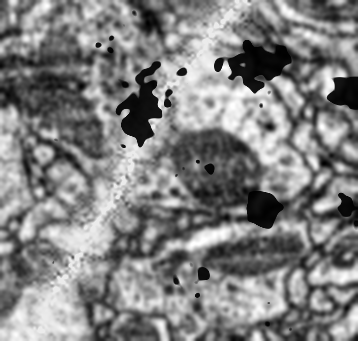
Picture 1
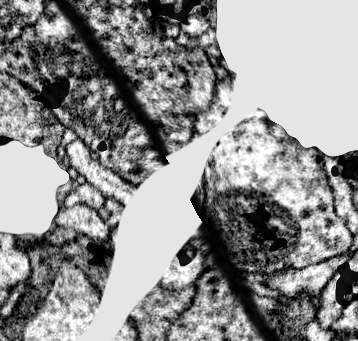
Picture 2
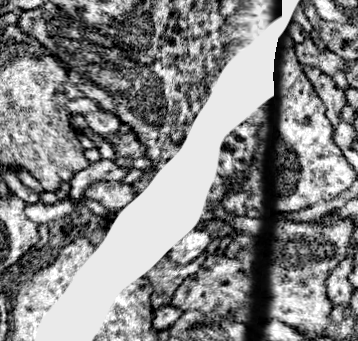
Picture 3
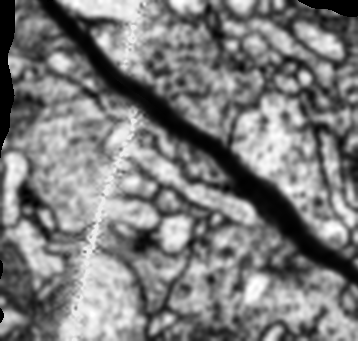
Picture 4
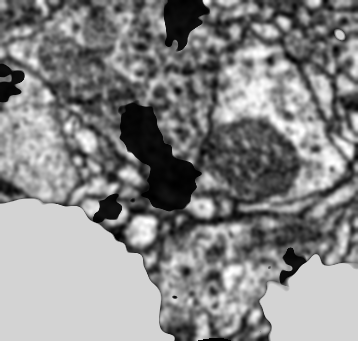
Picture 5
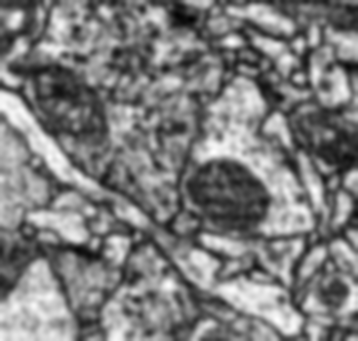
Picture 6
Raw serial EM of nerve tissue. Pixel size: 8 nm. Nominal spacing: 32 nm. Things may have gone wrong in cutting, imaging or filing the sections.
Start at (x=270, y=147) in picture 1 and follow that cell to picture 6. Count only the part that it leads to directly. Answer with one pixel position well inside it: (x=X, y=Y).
(x=239, y=184)

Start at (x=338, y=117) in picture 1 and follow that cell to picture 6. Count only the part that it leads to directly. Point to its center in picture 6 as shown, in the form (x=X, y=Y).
(x=355, y=180)

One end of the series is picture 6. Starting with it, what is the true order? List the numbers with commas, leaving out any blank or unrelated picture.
6, 2, 4, 5, 3, 1

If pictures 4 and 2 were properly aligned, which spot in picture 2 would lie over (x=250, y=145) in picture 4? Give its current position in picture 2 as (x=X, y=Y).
(x=223, y=149)

